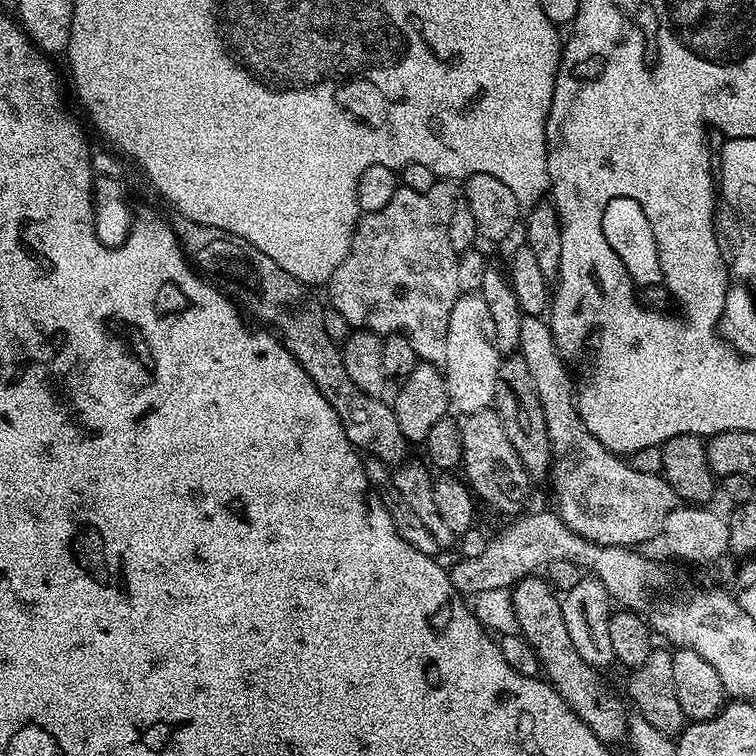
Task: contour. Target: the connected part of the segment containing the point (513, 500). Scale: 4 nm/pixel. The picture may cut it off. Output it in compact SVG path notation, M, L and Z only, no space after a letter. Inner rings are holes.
M495 407L471 413L465 420L468 421L463 421L460 429L463 479L473 493L490 507L500 512L523 513L528 504L530 477L522 466L522 458L518 458L514 446L510 446L510 438L506 438L506 430Z

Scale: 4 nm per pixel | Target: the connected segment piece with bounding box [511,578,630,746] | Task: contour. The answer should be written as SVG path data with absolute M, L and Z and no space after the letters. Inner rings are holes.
M544 578L520 580L511 593L519 631L536 652L548 683L554 690L558 690L558 694L562 694L570 710L574 710L574 714L578 714L578 718L582 718L582 722L594 730L603 744L616 746L620 739L623 741L627 737L630 723L630 715L624 709L625 701L620 701L604 685L600 677L603 676L601 669L590 667L578 654L578 650L574 650L574 642L570 642L570 630L566 630L566 618L562 614L561 597Z

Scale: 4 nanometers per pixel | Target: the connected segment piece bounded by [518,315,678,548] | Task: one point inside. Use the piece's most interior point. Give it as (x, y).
(591, 500)

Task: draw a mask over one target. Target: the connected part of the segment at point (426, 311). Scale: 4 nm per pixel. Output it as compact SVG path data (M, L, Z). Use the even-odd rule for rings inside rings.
M438 182L430 190L419 192L400 186L382 210L363 213L352 234L352 248L347 258L334 270L326 285L327 303L342 314L353 329L375 332L381 338L403 333L423 363L437 366L443 365L446 358L450 310L454 310L454 302L462 294L458 282L458 254L450 246L448 233L454 199L447 187L451 188L447 183Z

